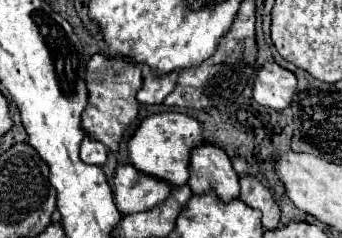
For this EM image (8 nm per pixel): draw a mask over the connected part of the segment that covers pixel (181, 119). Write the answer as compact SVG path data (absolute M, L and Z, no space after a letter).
M180 112L152 114L140 122L132 138L128 140L128 160L130 164L152 178L160 178L170 186L182 186L188 182L188 158L194 146L202 142L202 124Z

